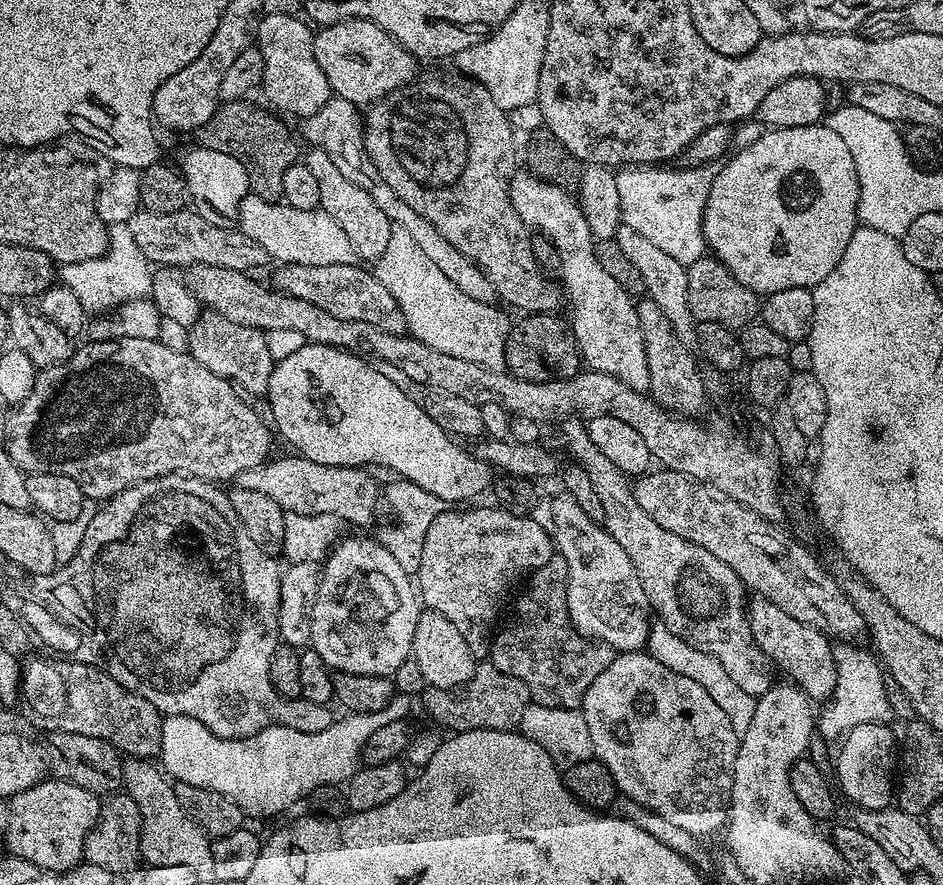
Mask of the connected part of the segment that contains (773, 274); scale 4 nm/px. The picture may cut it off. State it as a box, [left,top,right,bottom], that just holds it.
[704,122,860,297]

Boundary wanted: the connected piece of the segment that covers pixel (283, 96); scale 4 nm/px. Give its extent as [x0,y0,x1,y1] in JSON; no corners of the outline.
[258,14,334,117]

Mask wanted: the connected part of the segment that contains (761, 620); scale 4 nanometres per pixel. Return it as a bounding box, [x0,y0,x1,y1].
[747,598,836,702]

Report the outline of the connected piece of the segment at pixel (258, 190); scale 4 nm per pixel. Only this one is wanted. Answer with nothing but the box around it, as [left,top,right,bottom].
[194,99,301,202]

